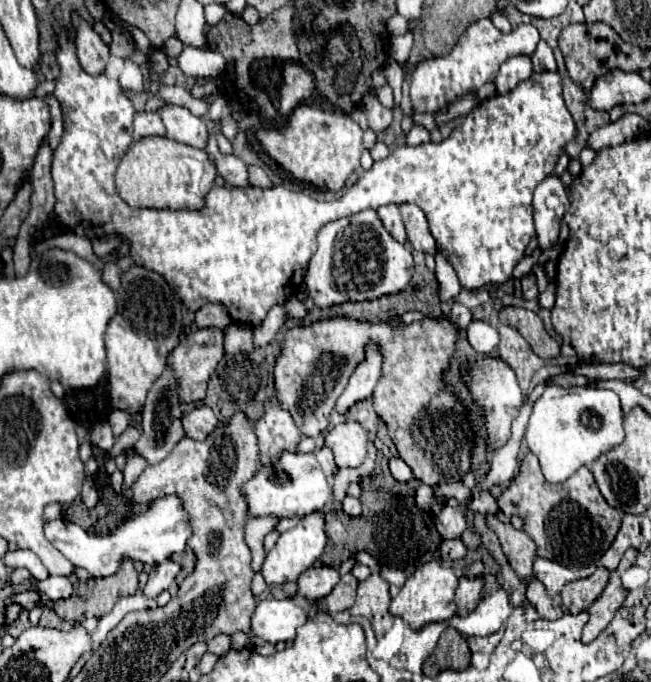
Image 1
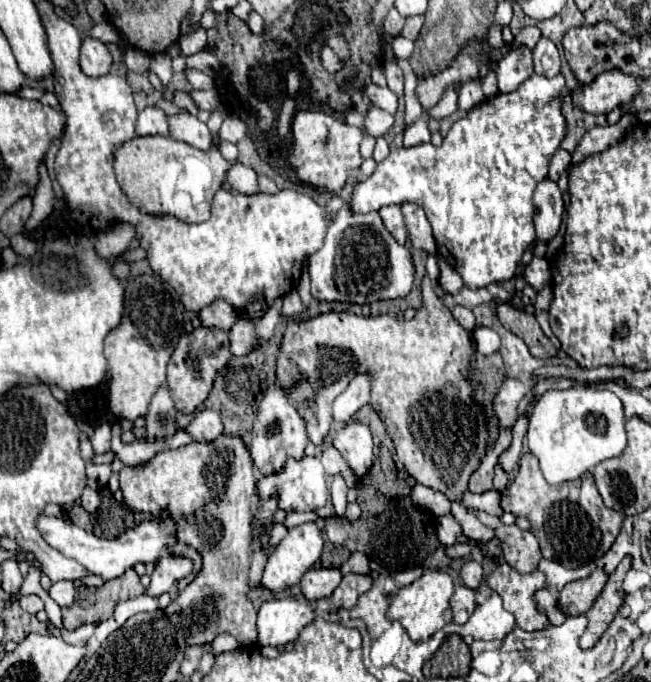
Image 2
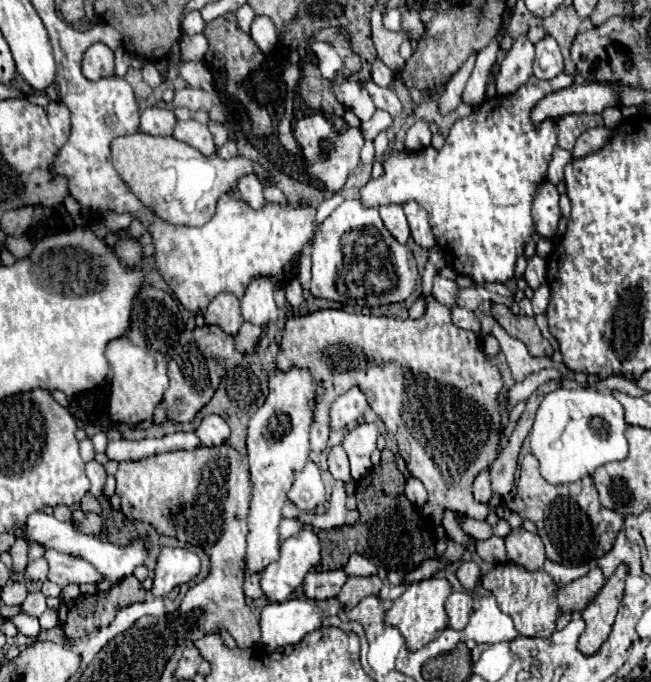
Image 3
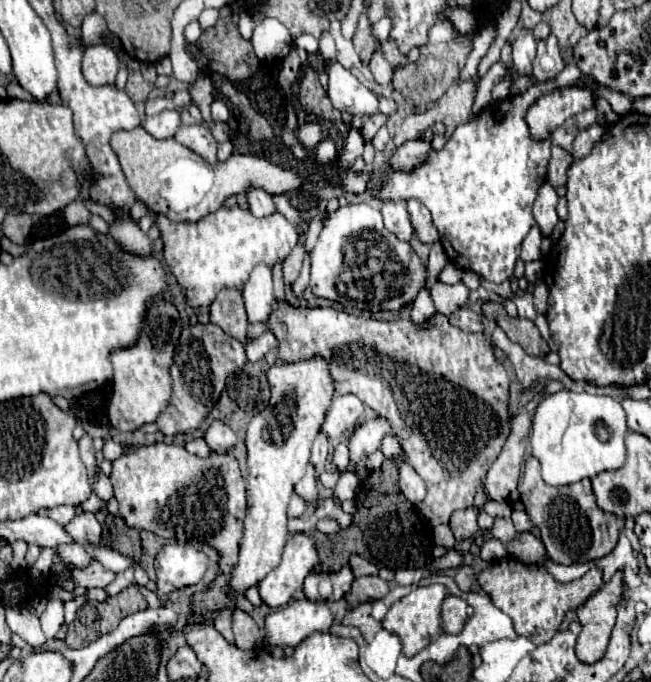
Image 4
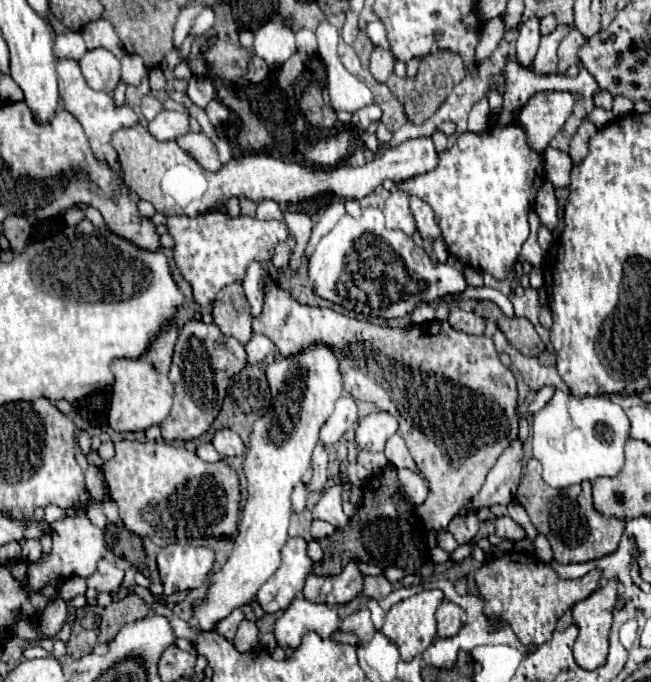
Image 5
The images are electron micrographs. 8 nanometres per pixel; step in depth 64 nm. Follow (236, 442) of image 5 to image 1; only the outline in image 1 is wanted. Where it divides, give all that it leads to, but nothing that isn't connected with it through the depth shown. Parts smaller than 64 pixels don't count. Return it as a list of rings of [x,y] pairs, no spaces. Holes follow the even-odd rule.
[[[202,404],[202,406],[196,406],[194,410],[190,410],[182,418],[182,424],[184,424],[184,432],[188,438],[204,440],[208,436],[208,432],[212,432],[212,428],[218,426],[218,418],[208,406]]]

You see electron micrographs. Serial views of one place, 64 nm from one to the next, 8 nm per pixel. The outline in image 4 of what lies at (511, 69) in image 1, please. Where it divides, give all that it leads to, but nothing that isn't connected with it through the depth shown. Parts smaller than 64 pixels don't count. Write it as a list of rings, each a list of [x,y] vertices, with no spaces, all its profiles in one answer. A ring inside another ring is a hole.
[[[522,30],[512,44],[512,72],[530,76],[534,56],[536,56],[536,40],[532,36],[532,30]],[[506,70],[506,76],[502,78],[500,84],[494,86],[492,90],[492,100],[504,100],[510,96],[510,88],[512,88],[512,76],[510,76],[510,70]]]

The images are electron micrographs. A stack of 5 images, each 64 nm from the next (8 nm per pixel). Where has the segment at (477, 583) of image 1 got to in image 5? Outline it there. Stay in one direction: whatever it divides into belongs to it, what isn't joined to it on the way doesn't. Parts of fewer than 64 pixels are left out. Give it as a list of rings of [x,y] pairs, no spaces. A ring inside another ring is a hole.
[[[444,600],[436,612],[438,636],[454,636],[462,628],[462,618],[464,618],[464,610],[458,604]]]

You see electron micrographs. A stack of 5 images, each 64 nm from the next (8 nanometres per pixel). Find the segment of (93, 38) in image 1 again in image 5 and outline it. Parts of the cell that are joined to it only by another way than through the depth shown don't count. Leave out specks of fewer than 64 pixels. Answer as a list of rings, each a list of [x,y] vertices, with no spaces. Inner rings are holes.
[[[106,48],[88,50],[80,60],[80,68],[88,86],[94,90],[112,94],[120,82],[120,60]]]

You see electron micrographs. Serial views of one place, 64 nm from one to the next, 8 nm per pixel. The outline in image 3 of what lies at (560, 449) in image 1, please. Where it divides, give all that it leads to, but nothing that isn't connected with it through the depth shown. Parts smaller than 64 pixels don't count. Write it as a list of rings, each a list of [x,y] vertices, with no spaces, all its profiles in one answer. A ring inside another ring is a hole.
[[[590,388],[548,392],[538,406],[534,426],[528,434],[532,454],[540,462],[540,474],[550,484],[570,484],[608,462],[624,460],[628,454],[624,408],[610,390],[598,392]]]

